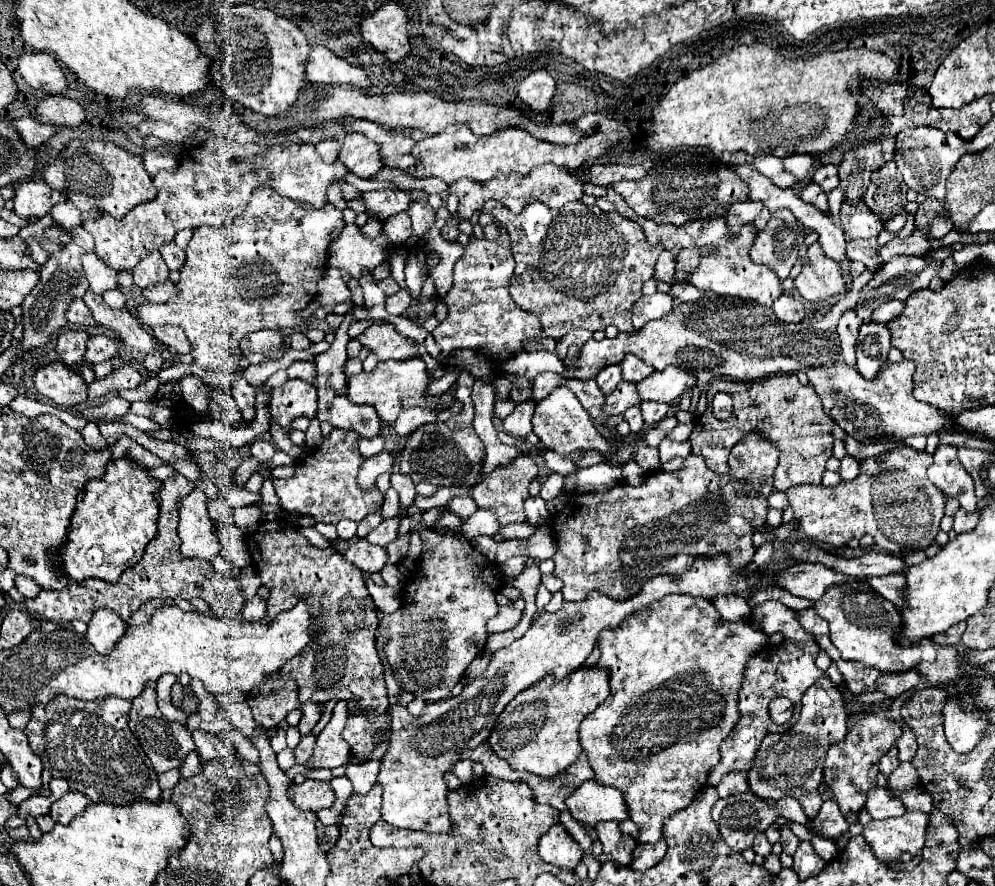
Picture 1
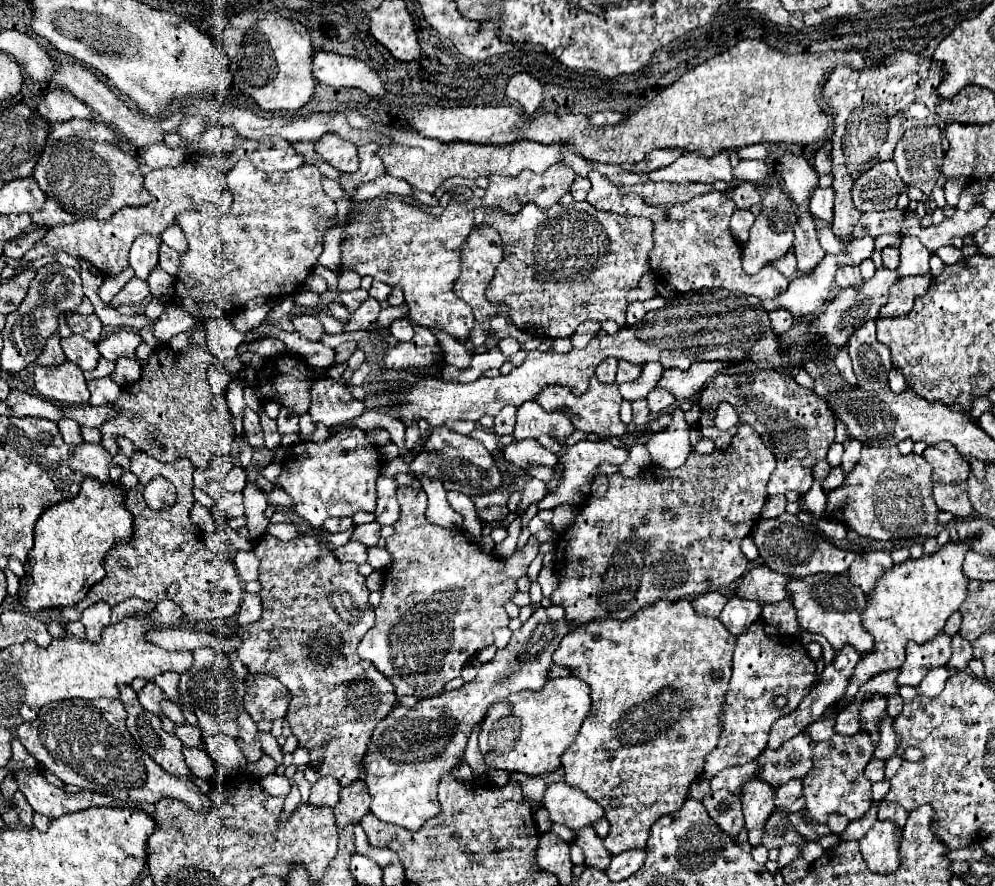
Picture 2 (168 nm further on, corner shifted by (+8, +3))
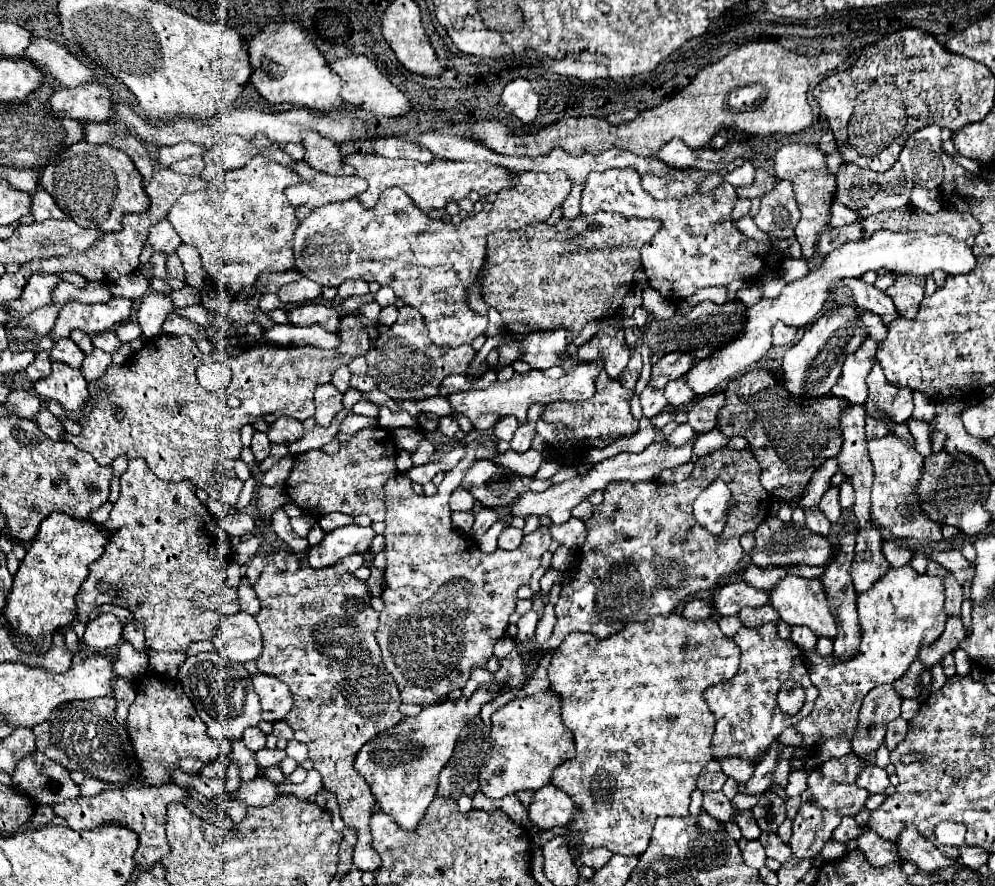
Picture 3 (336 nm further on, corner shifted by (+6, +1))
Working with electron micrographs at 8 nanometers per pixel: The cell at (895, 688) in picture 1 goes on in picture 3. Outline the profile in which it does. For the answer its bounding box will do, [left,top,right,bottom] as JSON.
[919,618,965,670]

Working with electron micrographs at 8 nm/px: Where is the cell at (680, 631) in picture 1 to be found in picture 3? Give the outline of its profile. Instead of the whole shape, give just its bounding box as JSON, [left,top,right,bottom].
[549,612,739,856]

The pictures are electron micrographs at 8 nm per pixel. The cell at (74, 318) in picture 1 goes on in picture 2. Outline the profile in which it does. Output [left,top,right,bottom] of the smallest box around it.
[67,314,101,342]

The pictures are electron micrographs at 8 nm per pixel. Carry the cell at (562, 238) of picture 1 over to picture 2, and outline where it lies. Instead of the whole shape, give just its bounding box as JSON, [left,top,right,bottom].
[475,202,653,338]

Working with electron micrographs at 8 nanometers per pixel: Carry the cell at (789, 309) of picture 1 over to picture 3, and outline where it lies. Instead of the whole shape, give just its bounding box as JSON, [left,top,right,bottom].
[773,322,797,346]

